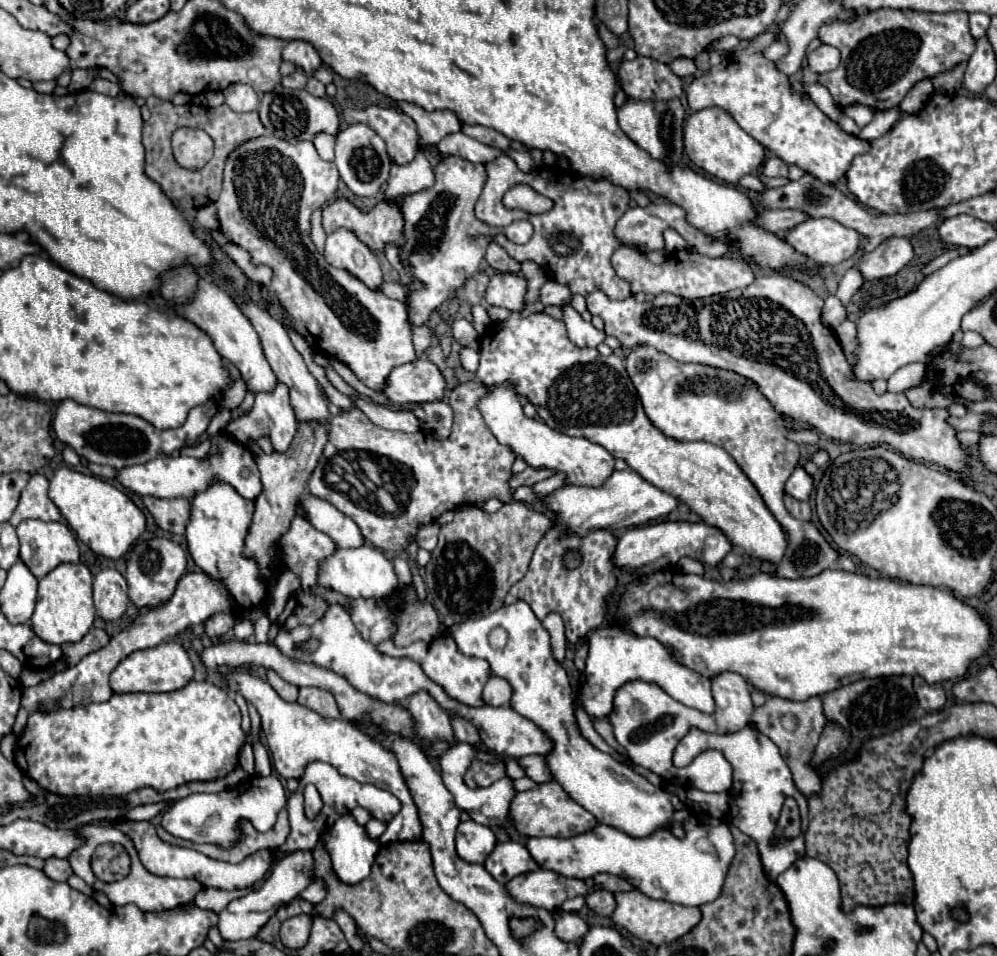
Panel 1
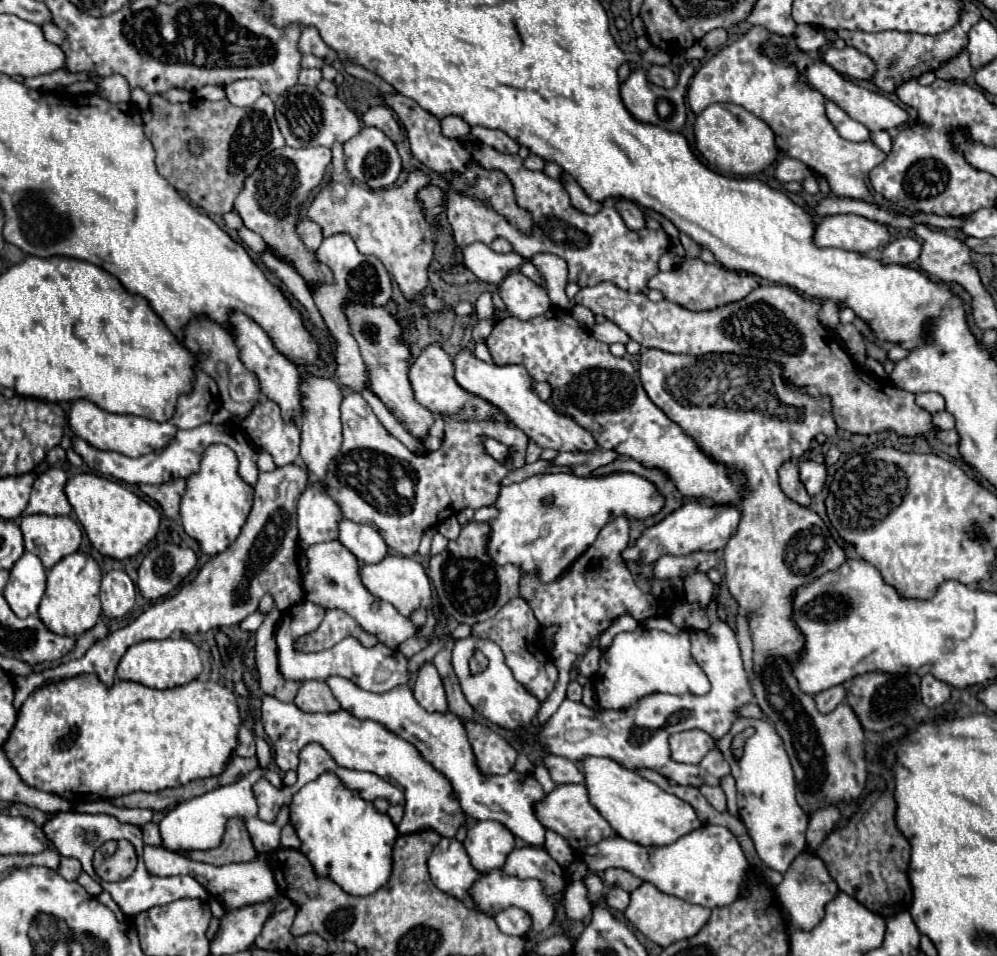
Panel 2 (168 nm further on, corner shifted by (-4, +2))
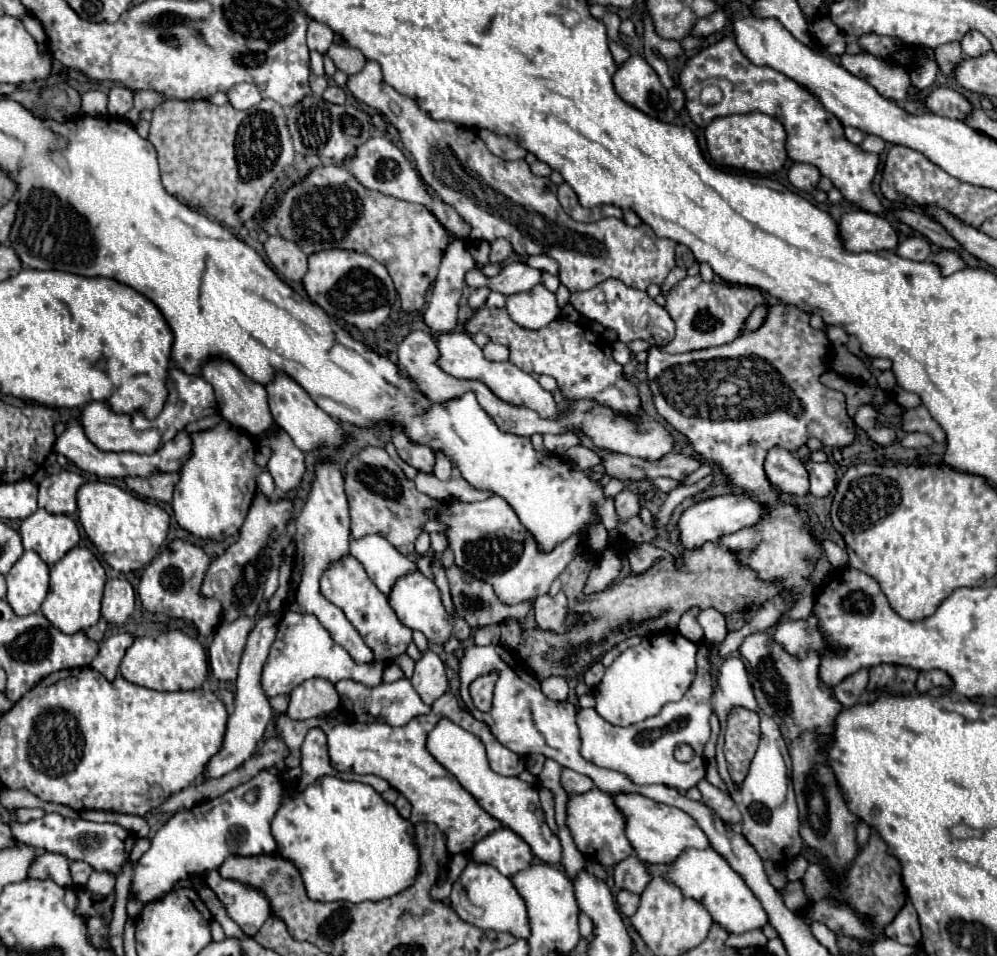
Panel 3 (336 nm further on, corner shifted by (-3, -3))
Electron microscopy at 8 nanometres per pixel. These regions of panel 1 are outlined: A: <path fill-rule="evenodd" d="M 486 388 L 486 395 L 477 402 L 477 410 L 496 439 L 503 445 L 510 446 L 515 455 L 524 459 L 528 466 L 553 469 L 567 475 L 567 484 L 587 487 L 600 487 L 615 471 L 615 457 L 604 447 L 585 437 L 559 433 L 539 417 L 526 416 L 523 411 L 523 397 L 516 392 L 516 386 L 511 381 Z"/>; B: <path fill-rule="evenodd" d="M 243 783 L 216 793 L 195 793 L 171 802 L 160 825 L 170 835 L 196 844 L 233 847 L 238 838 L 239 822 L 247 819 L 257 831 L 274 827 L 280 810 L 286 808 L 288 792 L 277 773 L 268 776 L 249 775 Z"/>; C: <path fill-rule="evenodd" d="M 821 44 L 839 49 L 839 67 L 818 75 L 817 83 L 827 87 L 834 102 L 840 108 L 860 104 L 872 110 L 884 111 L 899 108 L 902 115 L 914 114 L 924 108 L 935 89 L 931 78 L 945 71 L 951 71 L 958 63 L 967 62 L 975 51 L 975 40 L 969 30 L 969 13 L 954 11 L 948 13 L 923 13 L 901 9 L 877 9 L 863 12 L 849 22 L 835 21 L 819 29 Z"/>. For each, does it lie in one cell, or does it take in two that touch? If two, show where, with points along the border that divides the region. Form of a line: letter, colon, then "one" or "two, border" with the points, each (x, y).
A: one
B: one
C: two, border (930, 78), (926, 77), (919, 80), (903, 96), (899, 102), (899, 107)

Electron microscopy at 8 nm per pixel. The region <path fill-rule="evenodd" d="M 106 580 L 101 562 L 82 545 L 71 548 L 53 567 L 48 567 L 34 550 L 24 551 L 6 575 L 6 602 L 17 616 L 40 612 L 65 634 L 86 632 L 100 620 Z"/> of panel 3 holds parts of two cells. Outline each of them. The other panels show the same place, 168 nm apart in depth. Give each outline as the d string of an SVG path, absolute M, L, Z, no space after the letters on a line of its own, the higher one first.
M77 545L50 567L49 589L39 612L65 634L86 632L100 620L106 580L104 567L95 554L87 547Z
M34 550L24 551L6 575L6 602L17 616L38 613L47 596L50 567Z

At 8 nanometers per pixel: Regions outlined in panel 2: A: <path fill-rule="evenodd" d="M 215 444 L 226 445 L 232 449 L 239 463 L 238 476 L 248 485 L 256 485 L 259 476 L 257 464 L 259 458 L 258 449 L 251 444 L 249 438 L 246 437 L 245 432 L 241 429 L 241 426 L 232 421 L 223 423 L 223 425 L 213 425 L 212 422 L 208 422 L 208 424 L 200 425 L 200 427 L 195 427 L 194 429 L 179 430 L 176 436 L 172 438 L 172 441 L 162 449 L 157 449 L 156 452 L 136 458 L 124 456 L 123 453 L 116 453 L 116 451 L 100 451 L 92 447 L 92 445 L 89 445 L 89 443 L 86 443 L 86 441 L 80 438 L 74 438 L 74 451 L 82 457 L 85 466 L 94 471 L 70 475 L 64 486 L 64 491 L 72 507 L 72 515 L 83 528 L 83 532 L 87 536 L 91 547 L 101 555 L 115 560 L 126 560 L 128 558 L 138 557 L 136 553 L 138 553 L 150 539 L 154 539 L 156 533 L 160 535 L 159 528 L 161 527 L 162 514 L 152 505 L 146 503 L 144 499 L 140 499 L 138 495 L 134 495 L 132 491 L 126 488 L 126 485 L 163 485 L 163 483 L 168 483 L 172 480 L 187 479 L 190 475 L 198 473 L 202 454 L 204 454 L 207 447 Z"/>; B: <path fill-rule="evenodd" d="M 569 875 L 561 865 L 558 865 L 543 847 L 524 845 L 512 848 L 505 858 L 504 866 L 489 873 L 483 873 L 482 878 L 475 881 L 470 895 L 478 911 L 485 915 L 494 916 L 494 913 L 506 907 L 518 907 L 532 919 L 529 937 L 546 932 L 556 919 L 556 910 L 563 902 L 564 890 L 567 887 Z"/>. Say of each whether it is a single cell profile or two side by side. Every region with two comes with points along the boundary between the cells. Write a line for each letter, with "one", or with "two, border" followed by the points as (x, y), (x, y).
A: two, border (93, 471), (116, 479), (125, 485)
B: two, border (500, 870), (519, 878), (537, 878), (548, 892), (553, 893), (558, 889), (563, 891)

